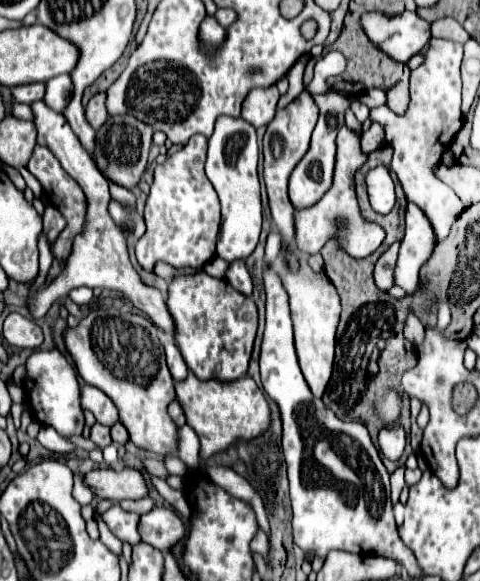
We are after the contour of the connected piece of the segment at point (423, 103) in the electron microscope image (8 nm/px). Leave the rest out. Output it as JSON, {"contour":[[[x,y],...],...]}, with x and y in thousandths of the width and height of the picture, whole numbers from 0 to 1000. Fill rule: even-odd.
{"contour":[[[898,65],[885,90],[885,107],[856,124],[856,179],[844,200],[827,200],[810,186],[773,186],[773,207],[802,220],[802,244],[819,251],[815,293],[827,299],[844,337],[865,348],[902,382],[910,413],[935,403],[940,386],[965,361],[956,337],[923,313],[902,303],[902,289],[915,282],[923,262],[935,255],[940,241],[965,217],[960,196],[960,131],[956,114],[965,100],[965,76]],[[881,272],[881,279],[877,279]]]}

